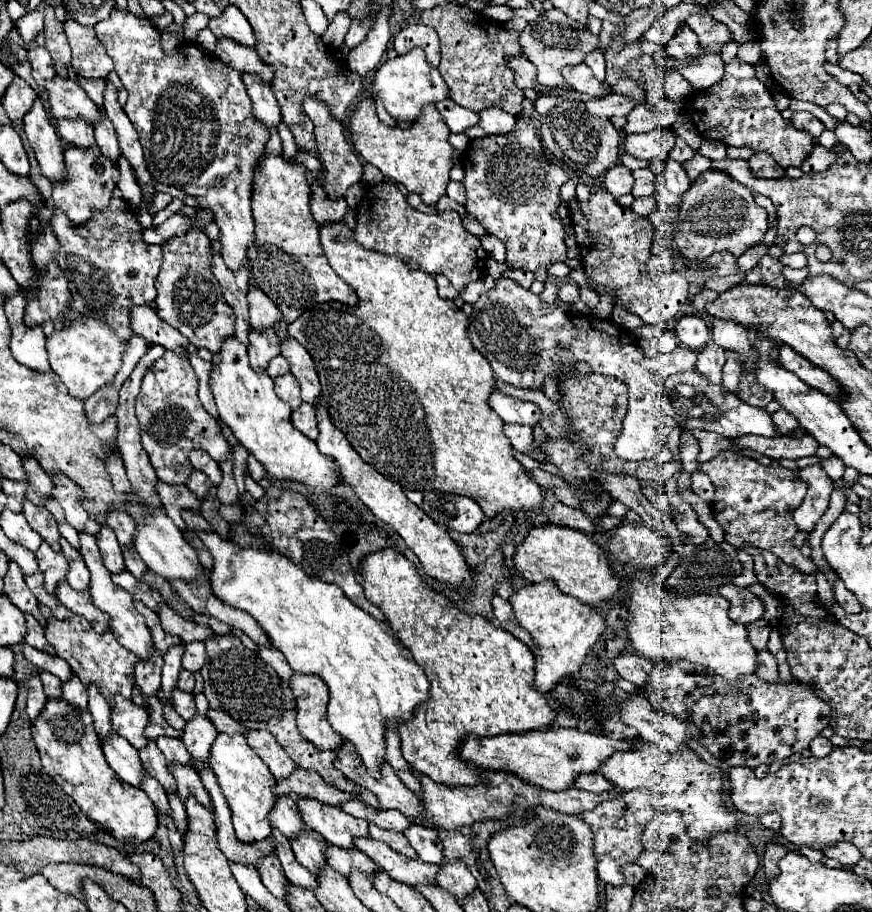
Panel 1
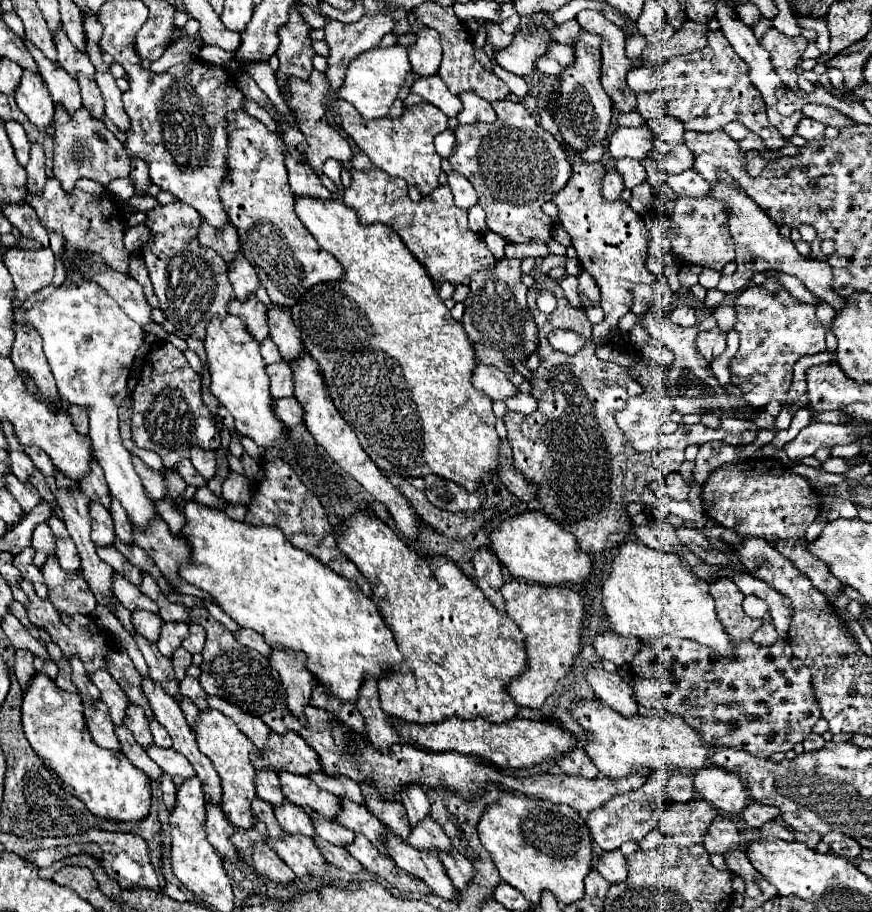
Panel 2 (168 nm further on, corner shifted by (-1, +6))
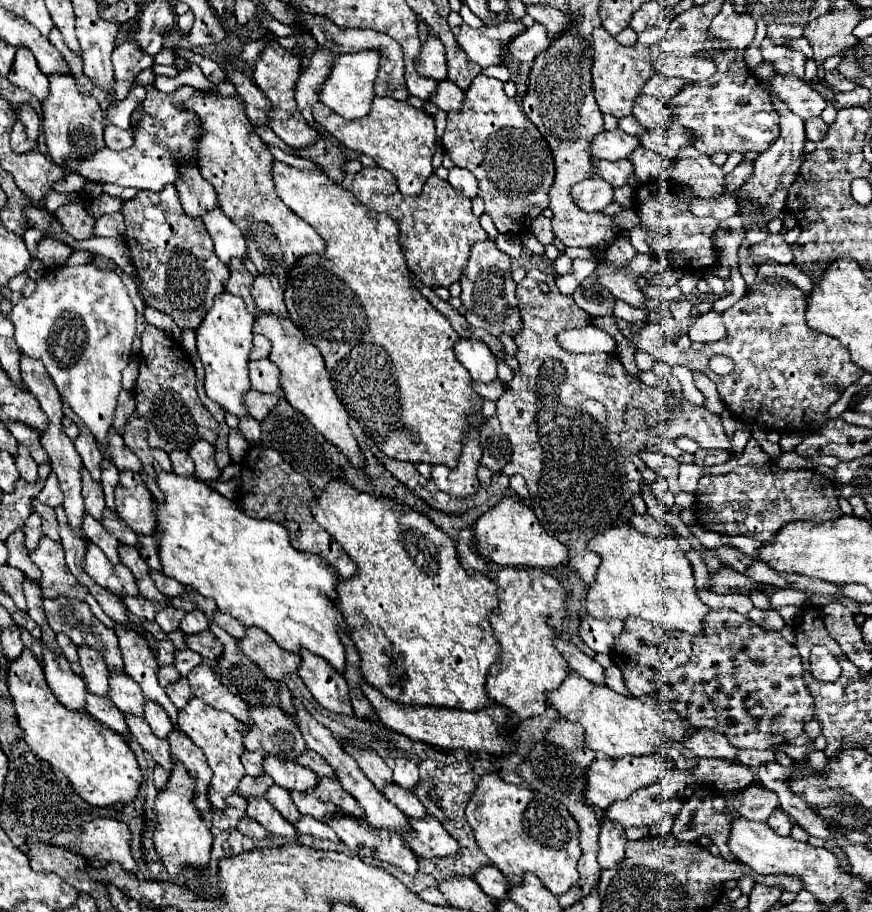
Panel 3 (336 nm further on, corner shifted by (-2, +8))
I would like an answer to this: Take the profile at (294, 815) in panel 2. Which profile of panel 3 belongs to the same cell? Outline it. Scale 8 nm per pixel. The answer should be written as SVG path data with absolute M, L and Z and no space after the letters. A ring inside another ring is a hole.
M271 786L269 790L267 790L267 794L265 794L265 798L267 798L267 802L285 818L285 820L289 820L291 824L295 824L297 820L299 820L299 812L297 812L297 806L293 804L293 800L291 800L291 794L289 794L289 790L285 790L285 788L277 788L277 786Z

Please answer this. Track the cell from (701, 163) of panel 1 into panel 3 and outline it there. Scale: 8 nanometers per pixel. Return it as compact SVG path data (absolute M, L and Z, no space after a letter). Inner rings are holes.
M643 146L637 148L637 152L633 152L633 156L629 156L631 164L635 166L635 176L645 184L649 180L659 178L659 174L669 168L673 164L673 160L669 158L661 158L657 152L647 150Z

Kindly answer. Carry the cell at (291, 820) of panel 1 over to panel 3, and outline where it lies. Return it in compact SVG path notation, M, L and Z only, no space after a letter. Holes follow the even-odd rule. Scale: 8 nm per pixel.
M243 752L241 756L241 762L247 770L249 776L261 776L263 774L263 758L265 758L265 752Z

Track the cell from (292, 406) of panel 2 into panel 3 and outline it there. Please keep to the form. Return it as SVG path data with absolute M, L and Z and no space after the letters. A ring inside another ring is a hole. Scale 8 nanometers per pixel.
M251 390L243 396L243 402L245 402L247 410L251 412L251 416L261 422L269 414L269 410L279 404L277 398L279 398L277 394L261 394L257 390Z

